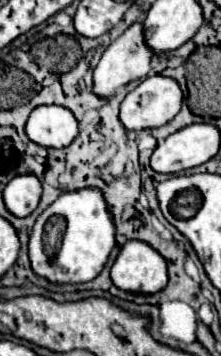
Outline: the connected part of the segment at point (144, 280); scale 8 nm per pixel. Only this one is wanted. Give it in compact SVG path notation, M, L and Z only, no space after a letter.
M127 241L111 267L111 281L127 293L155 295L167 285L165 259L143 241Z

